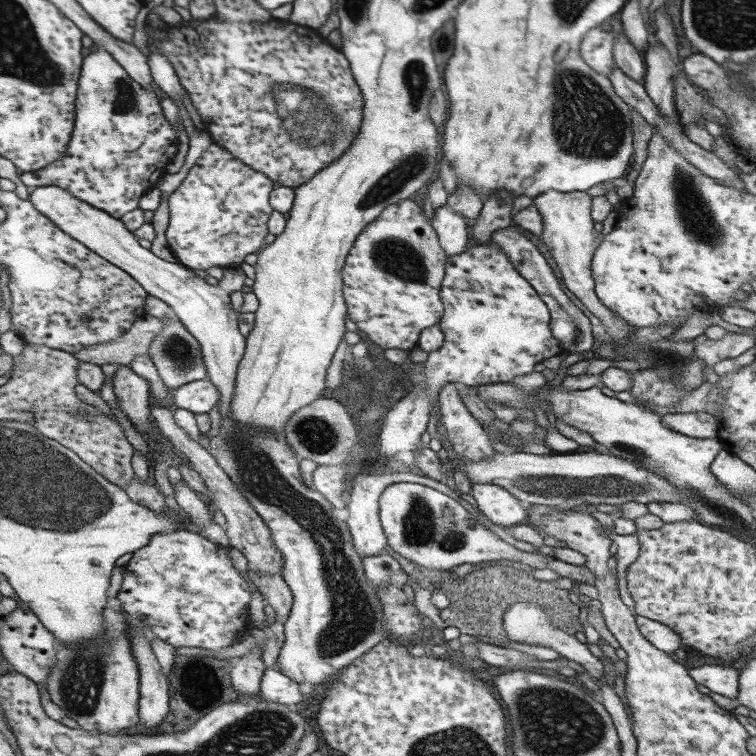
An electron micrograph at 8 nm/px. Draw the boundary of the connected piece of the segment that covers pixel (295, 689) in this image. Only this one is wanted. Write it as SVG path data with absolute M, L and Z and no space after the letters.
M276 668L267 669L261 682L260 697L270 702L294 706L302 702L302 692L296 681L280 673Z

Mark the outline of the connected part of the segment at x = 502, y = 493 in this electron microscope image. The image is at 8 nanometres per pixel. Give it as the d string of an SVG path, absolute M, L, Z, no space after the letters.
M473 484L471 495L478 508L494 524L502 527L519 525L527 516L521 500L511 492L495 484Z

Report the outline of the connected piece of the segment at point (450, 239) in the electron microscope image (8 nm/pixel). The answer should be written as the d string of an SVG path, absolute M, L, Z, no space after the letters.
M448 206L435 209L433 226L448 256L460 254L470 247L471 239L464 216L452 211Z

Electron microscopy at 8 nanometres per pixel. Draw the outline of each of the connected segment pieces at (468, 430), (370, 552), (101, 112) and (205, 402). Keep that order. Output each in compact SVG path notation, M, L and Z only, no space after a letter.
M454 383L442 386L442 390L439 390L439 403L447 439L458 454L474 462L491 458L495 454L488 434L480 421L466 409Z
M411 471L382 475L372 474L372 476L370 474L360 474L360 476L356 476L356 480L352 484L352 492L350 492L350 496L345 504L348 508L346 524L352 532L353 544L357 554L362 556L363 559L370 558L370 556L380 556L385 552L386 546L389 545L388 536L385 535L384 526L382 526L381 522L380 498L388 486L398 482L418 483L424 486L435 487L444 494L454 494L454 498L461 498L447 484L434 480L428 475L420 476Z
M96 45L95 53L87 57L77 103L76 132L69 146L69 152L62 160L53 162L42 170L21 172L21 180L31 190L39 186L61 186L60 188L70 191L76 198L99 209L107 210L116 218L122 219L126 214L140 208L142 195L154 189L156 182L164 174L168 174L170 166L178 162L178 150L182 150L178 137L184 134L180 134L180 130L174 129L168 123L156 93L139 84L106 47Z
M208 379L195 380L171 391L174 409L186 409L194 414L208 413L218 404L221 393Z

